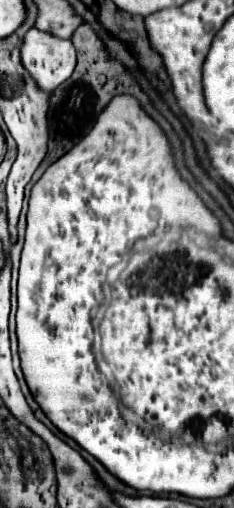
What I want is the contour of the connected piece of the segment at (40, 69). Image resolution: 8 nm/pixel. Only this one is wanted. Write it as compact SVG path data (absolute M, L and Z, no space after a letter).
M32 28L22 42L22 62L34 76L36 84L42 90L52 92L72 76L76 66L76 50L72 40Z

